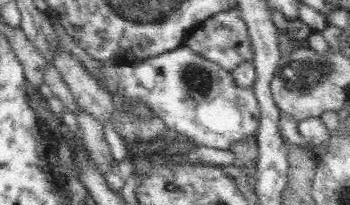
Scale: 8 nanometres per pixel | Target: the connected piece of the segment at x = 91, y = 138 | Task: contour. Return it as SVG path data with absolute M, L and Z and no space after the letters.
M83 112L78 119L83 133L81 137L83 151L101 175L111 174L117 168L117 164L115 164L115 156L107 143L103 126Z

